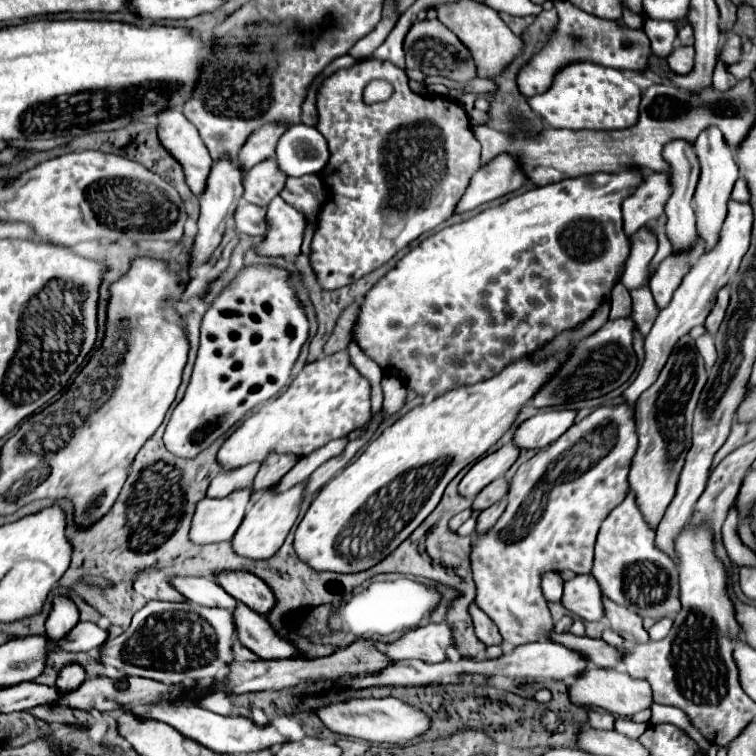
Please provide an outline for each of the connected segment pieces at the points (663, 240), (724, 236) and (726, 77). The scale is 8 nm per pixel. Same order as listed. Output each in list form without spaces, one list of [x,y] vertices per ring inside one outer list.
[[[661,232],[658,237],[658,250],[656,255],[654,255],[654,259],[650,261],[650,267],[648,267],[650,273],[652,273],[652,271],[658,267],[658,263],[660,263],[662,259],[666,259],[670,253],[672,253],[672,249],[670,249],[670,241],[665,232]]]
[[[730,199],[730,203],[728,203],[728,217],[726,217],[726,221],[722,225],[718,245],[714,247],[714,251],[702,255],[690,267],[690,271],[684,275],[682,283],[680,283],[680,287],[674,291],[674,297],[672,297],[670,305],[658,313],[654,327],[646,335],[646,343],[644,343],[646,359],[644,359],[636,379],[632,381],[632,385],[622,393],[626,405],[632,407],[638,401],[638,397],[642,395],[642,391],[646,391],[658,379],[658,375],[660,375],[662,367],[666,365],[666,359],[670,357],[676,341],[682,335],[686,335],[692,327],[696,327],[696,325],[706,321],[708,313],[712,311],[712,307],[716,303],[718,289],[722,289],[726,283],[730,283],[730,279],[734,277],[734,273],[740,267],[742,255],[748,251],[750,231],[752,231],[752,207],[750,207],[750,203],[740,203],[740,201]]]
[[[716,57],[716,67],[714,67],[714,77],[712,77],[712,85],[720,91],[724,89],[730,89],[732,85],[736,85],[736,77],[732,73],[728,73],[726,69],[726,63],[722,63],[720,57]]]

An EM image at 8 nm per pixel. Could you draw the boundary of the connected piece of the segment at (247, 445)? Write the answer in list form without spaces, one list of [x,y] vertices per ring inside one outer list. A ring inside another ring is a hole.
[[[340,351],[308,363],[284,393],[266,401],[224,441],[216,459],[224,471],[232,471],[254,461],[264,463],[270,453],[304,457],[332,439],[348,437],[368,419],[370,383],[348,363],[348,353]]]

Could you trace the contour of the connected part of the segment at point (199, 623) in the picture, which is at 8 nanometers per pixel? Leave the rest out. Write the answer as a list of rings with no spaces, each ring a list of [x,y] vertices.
[[[150,601],[144,605],[134,617],[128,627],[120,637],[108,639],[98,651],[94,651],[94,657],[102,665],[110,665],[118,671],[124,671],[132,677],[146,677],[154,679],[160,683],[210,683],[214,679],[220,679],[226,675],[230,661],[234,659],[234,643],[238,643],[236,629],[234,629],[234,617],[232,611],[226,609],[212,609],[212,607],[202,607],[196,603],[166,603],[166,601]]]

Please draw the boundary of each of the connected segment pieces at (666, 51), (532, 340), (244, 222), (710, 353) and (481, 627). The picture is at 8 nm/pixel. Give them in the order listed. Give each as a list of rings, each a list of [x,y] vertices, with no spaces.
[[[648,19],[644,23],[644,31],[652,41],[652,53],[658,57],[668,57],[672,49],[676,47],[676,35],[678,29],[670,21],[658,21],[658,19]]]
[[[618,171],[614,175],[606,175],[606,173],[582,175],[582,177],[574,177],[574,179],[564,179],[562,183],[534,187],[526,193],[510,197],[506,203],[500,203],[500,205],[494,205],[494,207],[488,207],[488,209],[476,213],[468,221],[462,221],[462,223],[444,227],[438,233],[432,233],[430,237],[422,239],[420,245],[410,249],[396,263],[396,267],[390,269],[386,275],[382,275],[372,285],[372,289],[364,295],[358,319],[352,327],[352,341],[372,361],[376,361],[380,365],[384,375],[388,375],[388,371],[390,371],[390,375],[398,377],[410,391],[414,391],[420,397],[426,397],[426,395],[436,397],[446,391],[452,391],[452,387],[474,385],[478,381],[498,375],[506,365],[514,363],[516,359],[524,359],[524,357],[532,355],[536,349],[544,347],[548,341],[552,341],[562,331],[578,327],[580,323],[590,319],[604,305],[604,301],[612,293],[614,281],[622,273],[624,263],[630,255],[630,239],[626,237],[626,233],[622,229],[622,209],[620,207],[622,207],[622,201],[626,199],[626,195],[630,195],[634,191],[634,187],[638,187],[640,177],[642,177],[640,171],[622,171],[622,173]]]
[[[240,203],[238,211],[234,213],[234,225],[240,233],[246,235],[264,235],[264,215],[266,209],[250,205],[250,203]]]
[[[706,333],[706,335],[702,335],[702,337],[698,337],[696,339],[696,347],[698,347],[698,351],[700,351],[700,355],[704,357],[704,363],[706,363],[706,369],[710,371],[710,367],[714,365],[714,359],[716,359],[716,347],[714,347],[714,341],[712,341],[712,337]]]
[[[472,605],[470,607],[470,615],[474,619],[474,627],[476,627],[476,635],[484,645],[502,645],[504,639],[498,633],[498,627],[494,625],[494,621],[478,607]]]

